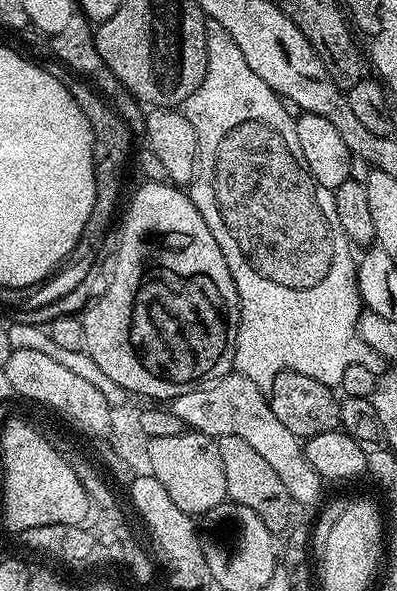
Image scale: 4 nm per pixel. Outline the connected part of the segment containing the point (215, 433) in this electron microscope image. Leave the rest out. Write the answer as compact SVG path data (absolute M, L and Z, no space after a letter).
M228 373L211 379L170 400L169 408L177 413L177 417L181 417L184 428L200 431L216 441L221 437L236 435L251 448L257 449L258 455L277 472L277 477L281 477L292 504L299 506L300 503L303 507L314 508L324 498L325 481L315 472L313 465L309 465L303 452L303 443L293 433L289 433L281 421L277 421L264 388L249 377Z

